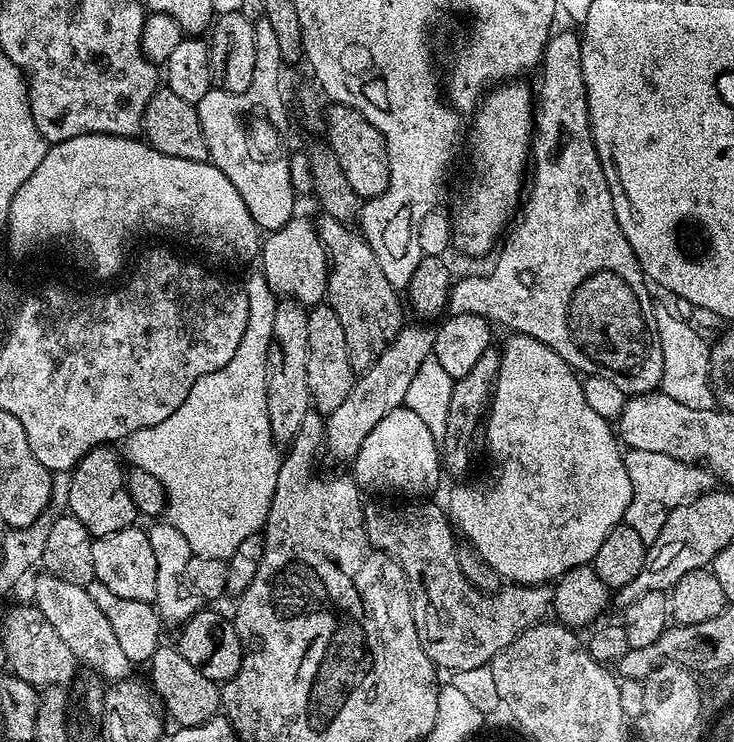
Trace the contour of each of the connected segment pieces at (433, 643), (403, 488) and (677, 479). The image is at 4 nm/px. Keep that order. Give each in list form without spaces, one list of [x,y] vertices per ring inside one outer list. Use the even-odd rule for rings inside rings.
[[[364,504],[364,529],[368,540],[376,545],[379,552],[394,557],[402,566],[408,579],[408,593],[412,596],[412,613],[422,650],[431,658],[437,669],[448,668],[449,673],[474,670],[474,666],[491,665],[492,660],[514,638],[518,638],[527,628],[541,623],[544,615],[549,615],[552,606],[552,588],[544,584],[514,584],[496,592],[493,596],[483,596],[468,581],[466,573],[460,569],[460,556],[456,553],[453,525],[447,511],[436,504]]]
[[[403,406],[386,414],[386,418],[366,434],[366,442],[362,442],[362,450],[358,450],[354,467],[357,485],[372,492],[424,492],[428,487],[438,487],[442,477],[438,441],[418,414]]]
[[[646,450],[624,452],[626,474],[630,474],[632,501],[626,510],[624,520],[642,538],[645,546],[652,545],[662,530],[663,523],[672,510],[685,501],[696,499],[705,492],[713,491],[714,477],[707,468],[699,464],[678,462],[666,454],[654,454]]]

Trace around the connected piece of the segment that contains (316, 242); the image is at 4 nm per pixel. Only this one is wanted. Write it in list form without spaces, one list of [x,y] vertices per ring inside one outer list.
[[[294,216],[285,226],[278,230],[271,231],[261,243],[258,256],[261,275],[263,275],[272,292],[284,298],[292,297],[297,303],[305,306],[315,306],[327,297],[328,291],[328,253],[320,243],[320,236],[316,232],[315,223],[309,218]]]

